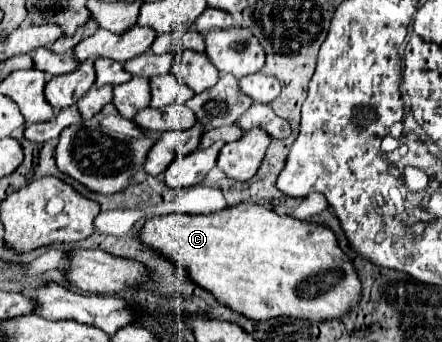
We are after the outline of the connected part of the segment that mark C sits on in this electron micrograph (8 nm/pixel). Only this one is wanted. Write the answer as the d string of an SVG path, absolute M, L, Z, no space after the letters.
M235 204L219 212L197 216L153 216L143 224L137 240L163 258L171 260L179 268L179 272L183 272L199 288L213 294L219 304L253 320L293 316L313 318L313 322L321 322L325 318L341 318L341 314L345 314L345 310L349 310L349 306L357 302L357 294L361 294L357 272L353 270L349 258L341 252L337 238L329 228L291 216L279 216L277 212L259 204Z

